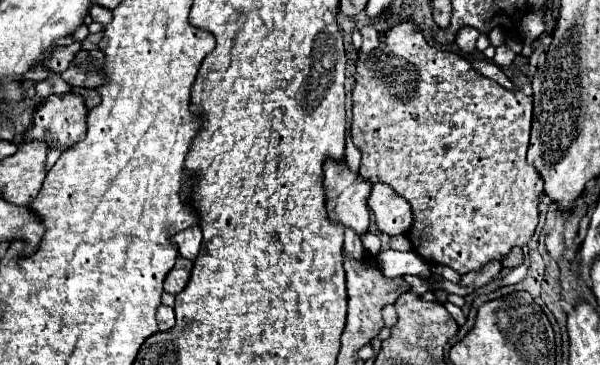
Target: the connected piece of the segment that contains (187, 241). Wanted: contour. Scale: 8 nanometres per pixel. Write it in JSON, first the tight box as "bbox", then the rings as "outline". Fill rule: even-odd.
{"bbox":[171,224,203,260],"outline":[[[195,224],[195,226],[191,226],[191,228],[183,230],[183,232],[177,232],[171,240],[173,240],[173,244],[177,246],[177,250],[179,250],[179,254],[181,254],[183,258],[195,260],[195,256],[197,256],[199,250],[201,250],[201,240],[203,240],[201,228]]]}

